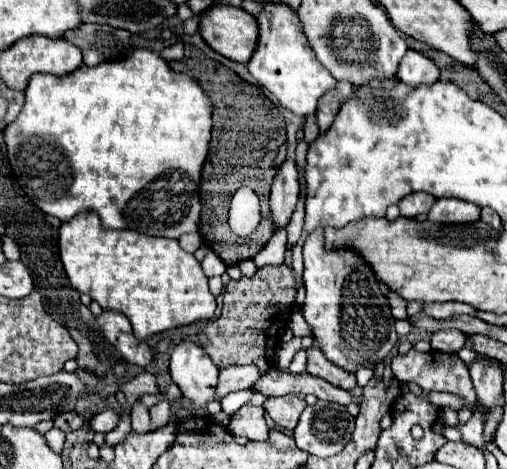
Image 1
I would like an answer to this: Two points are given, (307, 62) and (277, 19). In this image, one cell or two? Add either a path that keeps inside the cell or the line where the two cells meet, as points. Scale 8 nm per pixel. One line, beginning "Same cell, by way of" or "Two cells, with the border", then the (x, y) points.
Same cell, by way of (287, 26)

